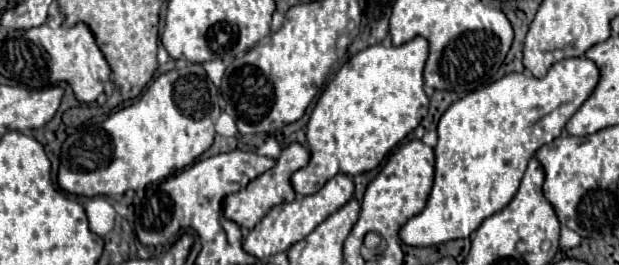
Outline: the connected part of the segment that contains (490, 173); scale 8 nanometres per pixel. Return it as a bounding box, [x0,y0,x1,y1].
[399,56,599,246]

